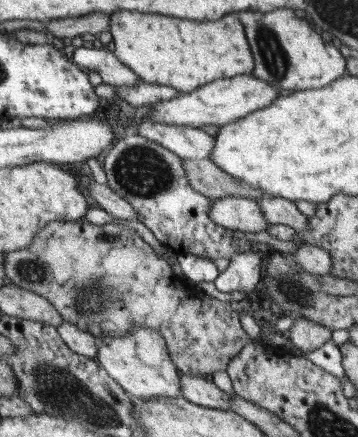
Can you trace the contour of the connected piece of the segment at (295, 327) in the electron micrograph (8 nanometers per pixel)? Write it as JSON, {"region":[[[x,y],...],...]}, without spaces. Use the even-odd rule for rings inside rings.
{"region":[[[297,317],[293,319],[295,323],[291,325],[291,329],[285,333],[285,337],[289,339],[289,343],[293,345],[295,353],[299,355],[307,355],[309,351],[315,351],[319,349],[323,343],[331,341],[331,333],[327,327],[315,323],[315,321],[309,321],[309,319],[303,319],[303,317]]]}

